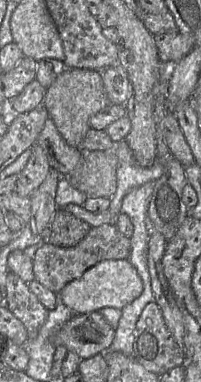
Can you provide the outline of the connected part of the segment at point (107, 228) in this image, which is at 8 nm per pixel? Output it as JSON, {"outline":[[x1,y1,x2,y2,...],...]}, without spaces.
{"outline":[[115,224,92,227,79,243,71,247,59,247,42,242,32,258,34,278,43,286,58,294,69,282,78,279,85,271,99,262,128,259,131,250,131,238,123,235]]}

